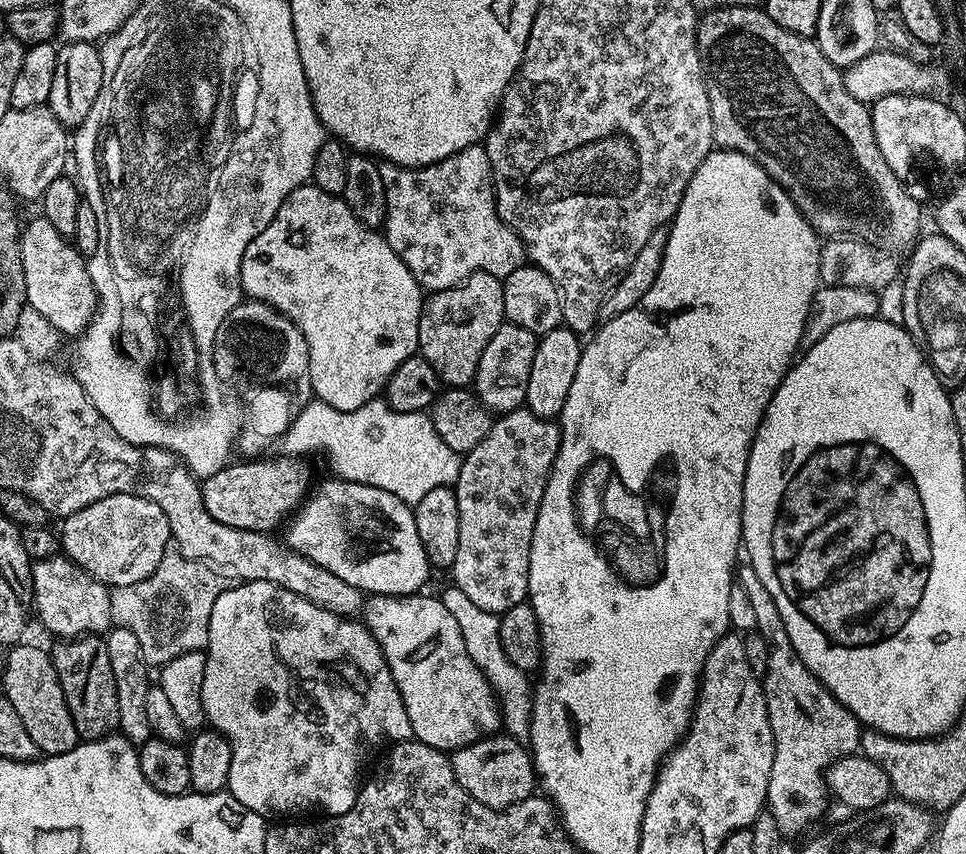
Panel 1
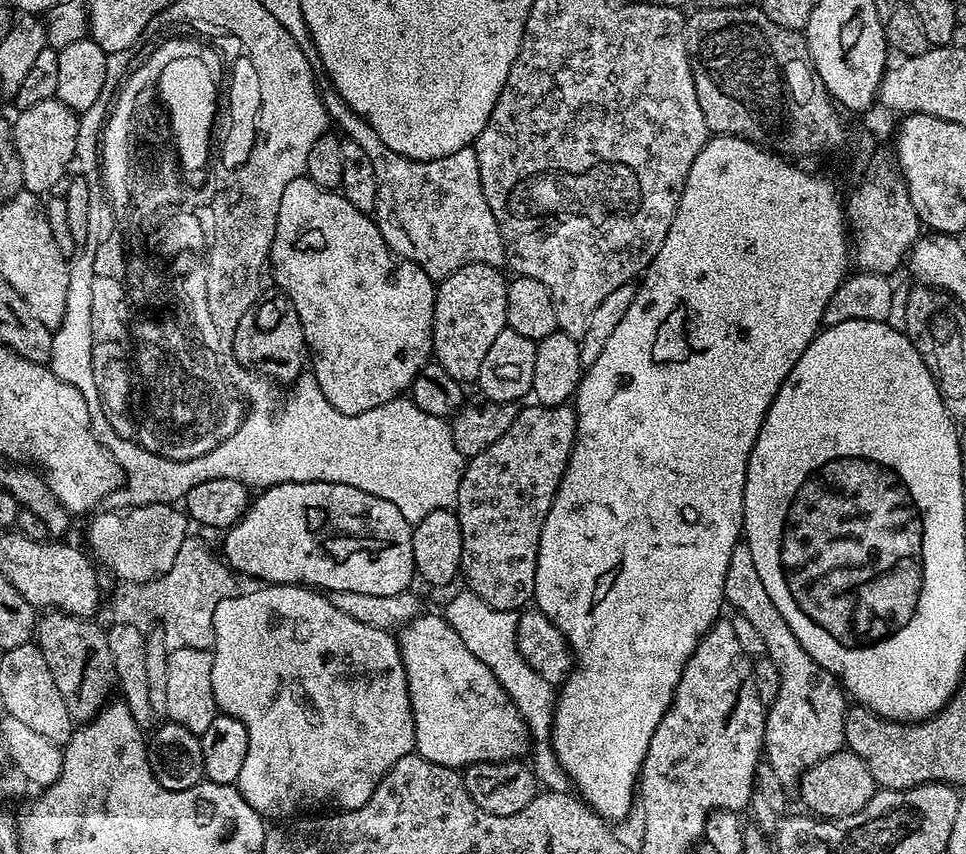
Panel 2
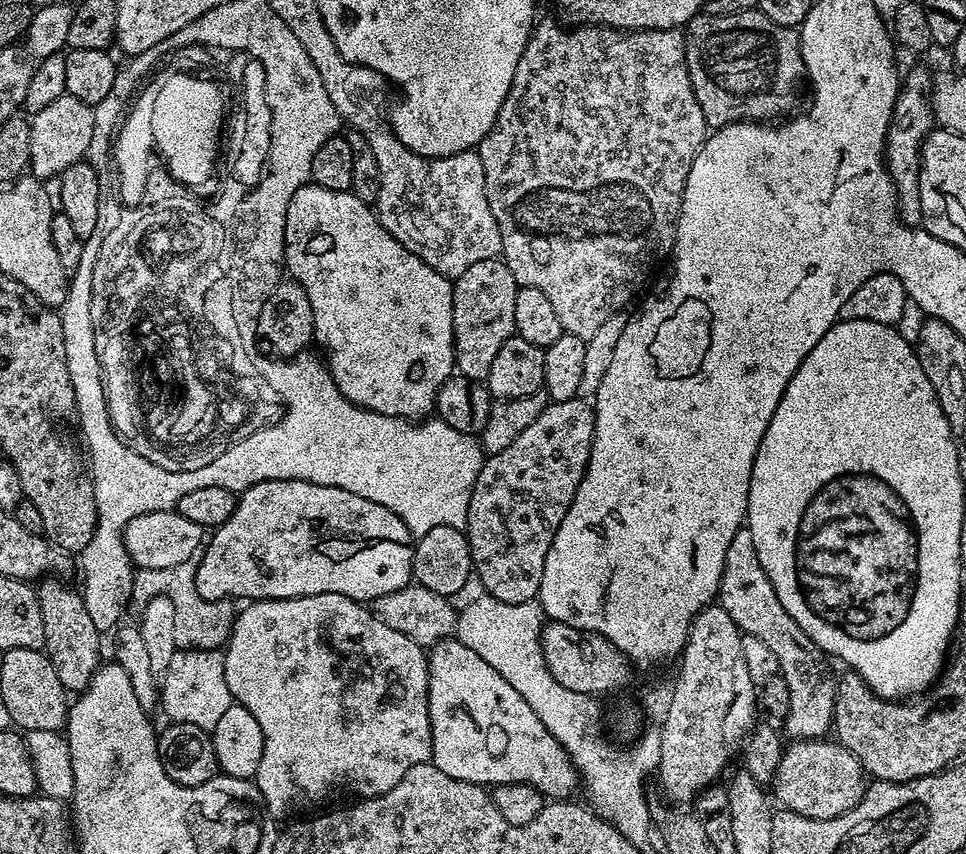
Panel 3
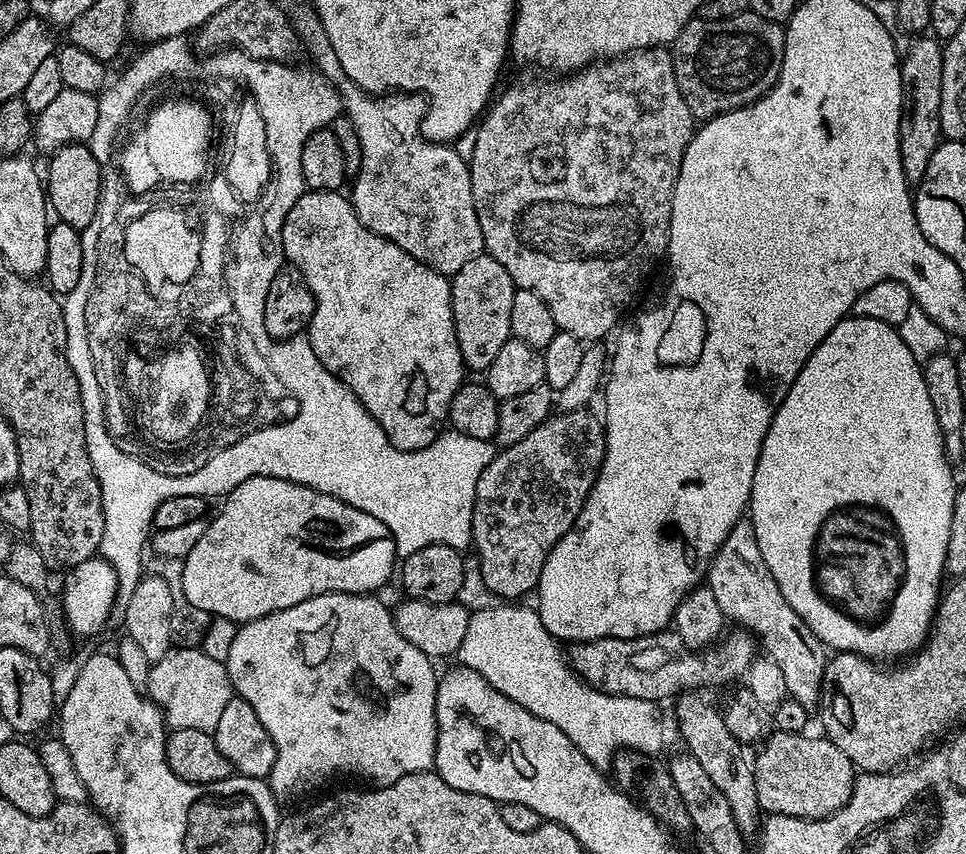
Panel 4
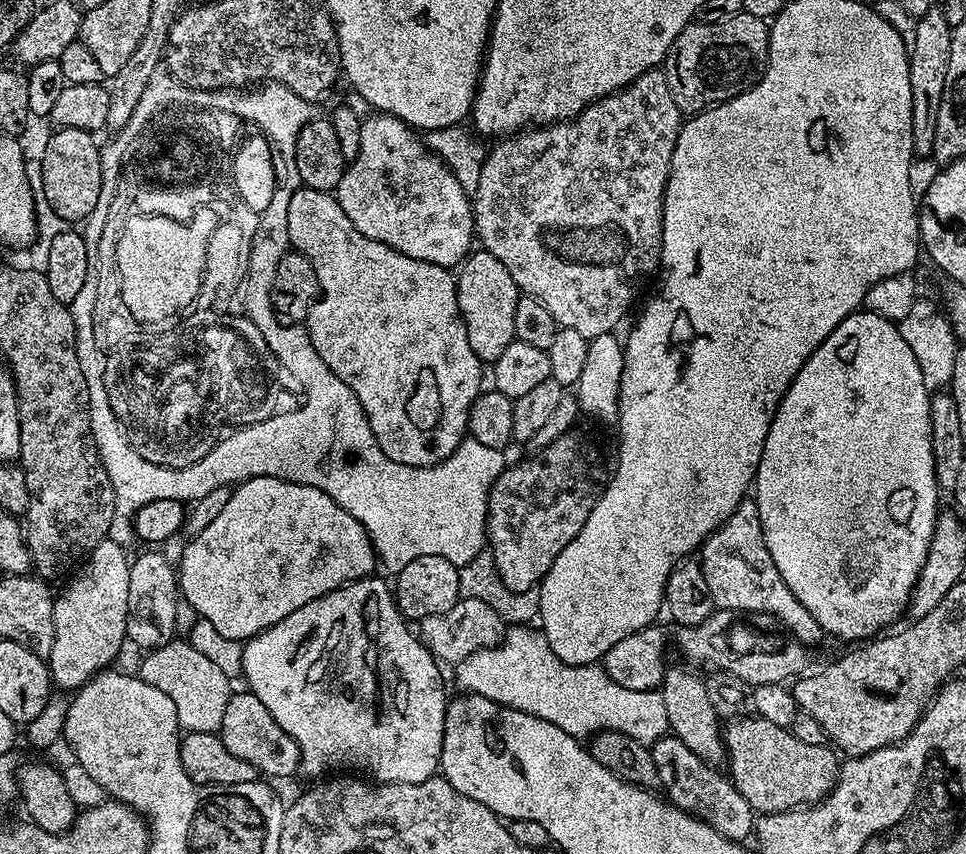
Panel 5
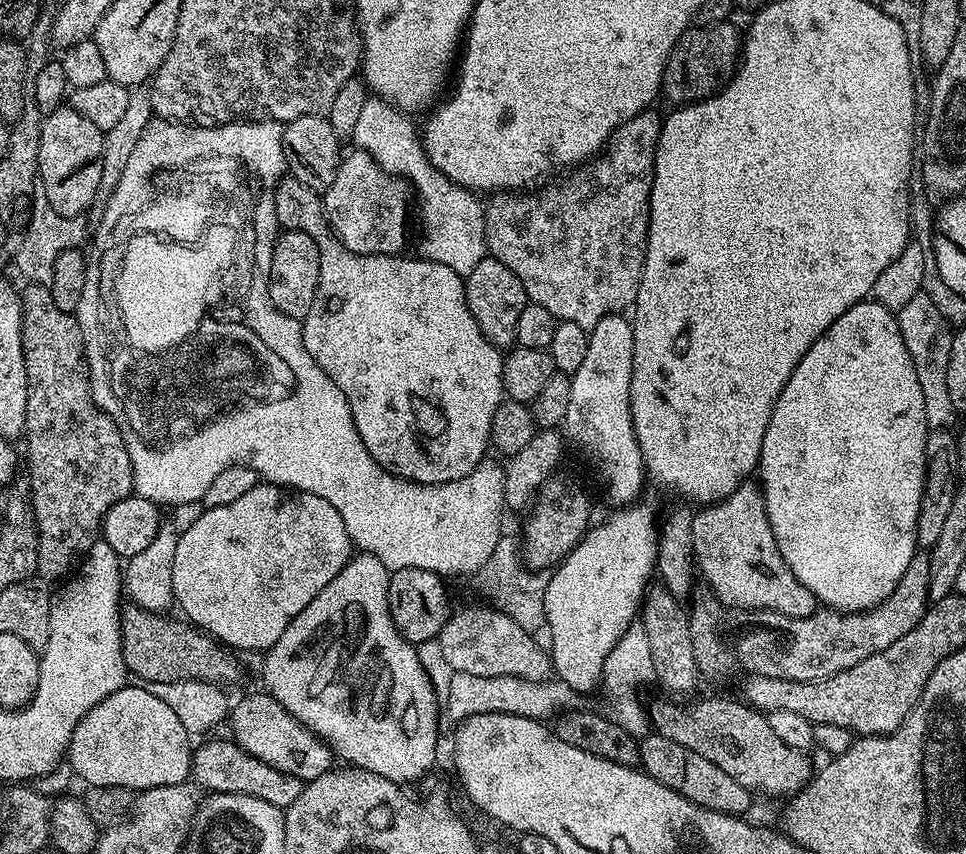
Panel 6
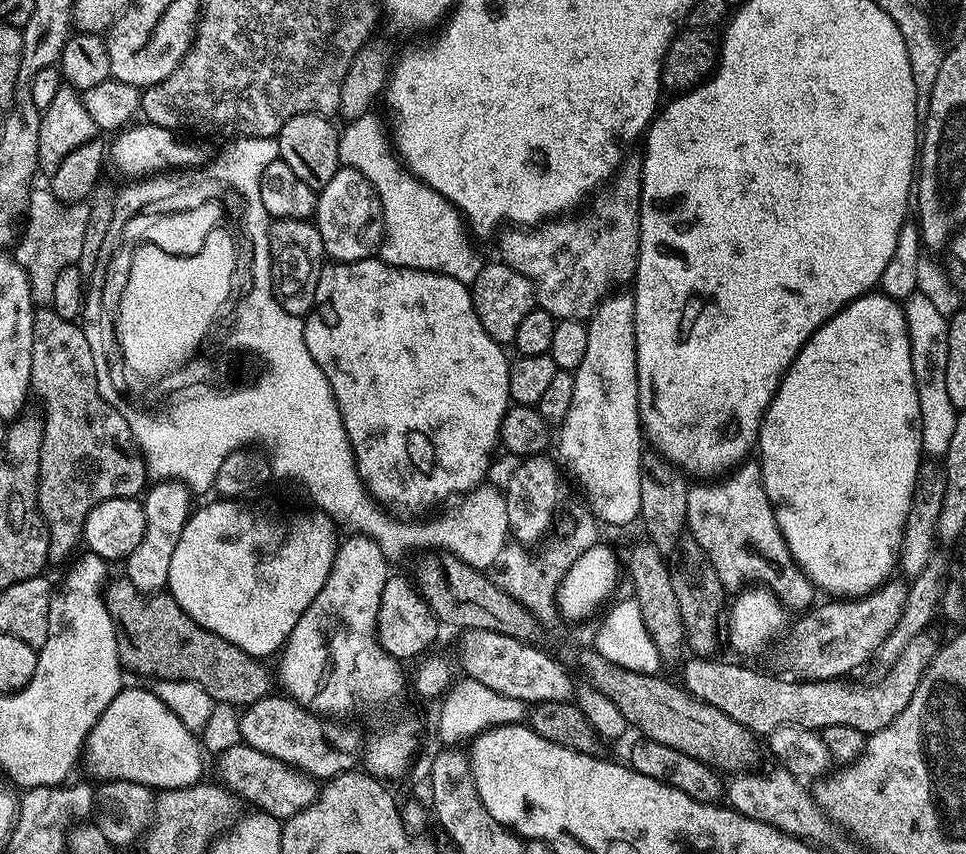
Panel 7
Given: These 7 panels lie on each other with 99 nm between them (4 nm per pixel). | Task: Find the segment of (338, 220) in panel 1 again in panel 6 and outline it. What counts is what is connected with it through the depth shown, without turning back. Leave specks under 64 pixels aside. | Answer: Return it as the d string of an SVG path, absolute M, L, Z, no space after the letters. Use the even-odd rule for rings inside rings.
M288 174L285 180L275 181L272 188L274 198L274 214L277 225L290 232L305 232L314 238L320 251L320 281L318 290L314 294L314 302L303 318L304 345L310 350L310 358L318 362L318 366L346 394L346 402L350 402L350 414L354 418L354 426L366 446L366 450L376 464L380 464L394 476L401 476L404 480L412 480L416 484L445 484L451 480L461 480L466 474L473 472L480 461L485 459L489 451L492 438L492 423L494 410L498 410L500 401L505 399L504 391L504 356L501 349L495 348L478 330L478 322L474 322L474 314L470 314L470 306L466 302L464 293L465 277L459 276L450 266L442 266L442 262L430 262L423 258L411 260L408 254L395 256L363 256L351 252L349 248L328 226L328 219L324 217L324 202L321 193L310 186L298 182Z

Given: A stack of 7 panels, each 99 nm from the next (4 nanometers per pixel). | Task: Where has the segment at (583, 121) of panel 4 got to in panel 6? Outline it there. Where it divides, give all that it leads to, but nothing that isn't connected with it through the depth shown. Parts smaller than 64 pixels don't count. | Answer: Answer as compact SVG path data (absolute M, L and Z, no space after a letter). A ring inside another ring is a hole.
M652 110L640 112L616 129L595 159L577 167L568 174L573 176L566 177L561 184L527 194L501 190L489 199L492 201L487 201L484 221L491 259L505 264L522 282L529 301L546 306L557 321L574 322L591 330L602 318L623 313L635 305L648 245L650 190L661 123L661 117L656 117Z

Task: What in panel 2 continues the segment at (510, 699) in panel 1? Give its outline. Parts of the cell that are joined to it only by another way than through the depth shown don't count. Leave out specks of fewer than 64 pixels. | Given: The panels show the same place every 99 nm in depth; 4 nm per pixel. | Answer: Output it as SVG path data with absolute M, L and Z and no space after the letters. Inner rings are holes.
M461 590L448 605L442 609L442 615L448 625L466 642L466 650L478 658L494 674L502 690L512 700L512 705L520 711L520 717L528 725L533 741L549 739L552 731L552 714L554 711L554 688L538 675L522 658L516 641L517 613L494 610L478 598L478 594Z

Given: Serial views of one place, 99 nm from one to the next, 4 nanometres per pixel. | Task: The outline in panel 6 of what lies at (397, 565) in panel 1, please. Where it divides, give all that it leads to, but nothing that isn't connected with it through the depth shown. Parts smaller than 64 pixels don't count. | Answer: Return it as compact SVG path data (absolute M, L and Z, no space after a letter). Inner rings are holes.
M258 482L246 494L226 506L204 508L201 516L184 533L181 531L176 538L174 582L172 583L172 595L175 603L178 608L180 604L181 610L185 612L181 613L195 624L199 631L208 633L212 639L219 640L229 649L239 650L241 653L243 653L242 651L258 651L257 653L259 653L261 650L270 650L274 646L274 642L278 642L282 638L282 630L286 630L286 626L290 626L290 622L294 618L298 618L298 614L302 614L302 610L306 606L310 606L310 602L314 602L314 598L318 598L322 586L330 586L330 582L334 582L336 575L347 566L354 555L354 545L346 530L346 522L342 522L342 514L338 514L338 510L334 510L334 506L330 506L330 502L326 502L326 498L318 498L318 494L309 492L293 491L280 504L280 492L281 489L277 485Z

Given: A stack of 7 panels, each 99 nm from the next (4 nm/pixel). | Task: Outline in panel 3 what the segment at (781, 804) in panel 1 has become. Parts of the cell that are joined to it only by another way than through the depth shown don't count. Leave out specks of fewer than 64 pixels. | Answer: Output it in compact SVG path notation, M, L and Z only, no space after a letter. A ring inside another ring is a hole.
M746 526L734 534L730 550L726 550L718 604L726 610L726 614L730 614L743 635L758 638L758 642L770 646L774 658L778 658L778 675L786 682L788 691L788 713L782 722L783 735L788 735L787 739L792 742L827 737L825 735L827 732L829 735L832 728L837 681L828 677L823 662L819 660L821 657L809 647L808 636L798 626L798 622L786 614L782 602L778 602L778 596L766 578L766 570L762 570L762 562L758 562L754 538L750 538L750 530Z

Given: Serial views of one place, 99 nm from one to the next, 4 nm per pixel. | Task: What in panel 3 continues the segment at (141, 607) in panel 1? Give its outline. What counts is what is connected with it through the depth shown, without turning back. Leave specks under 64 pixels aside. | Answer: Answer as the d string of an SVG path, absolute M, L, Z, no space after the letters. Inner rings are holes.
M190 559L173 568L145 568L137 571L133 578L131 603L143 606L153 596L168 596L174 606L174 642L177 649L216 650L228 643L230 616L224 613L225 605L223 603L207 600L202 598L202 594L198 594L196 566L197 561Z

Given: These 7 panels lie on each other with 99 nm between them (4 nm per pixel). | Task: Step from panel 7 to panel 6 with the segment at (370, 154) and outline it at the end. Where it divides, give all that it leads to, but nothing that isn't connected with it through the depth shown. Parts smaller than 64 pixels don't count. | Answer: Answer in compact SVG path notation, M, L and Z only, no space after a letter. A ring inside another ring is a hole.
M369 98L354 125L351 143L356 143L353 145L359 151L369 152L385 172L407 180L415 195L420 195L420 224L424 233L420 236L419 255L430 262L442 262L442 266L450 266L450 270L467 278L470 270L489 255L485 205L477 193L447 180L429 162L417 125L415 128L403 115L407 116L388 101Z

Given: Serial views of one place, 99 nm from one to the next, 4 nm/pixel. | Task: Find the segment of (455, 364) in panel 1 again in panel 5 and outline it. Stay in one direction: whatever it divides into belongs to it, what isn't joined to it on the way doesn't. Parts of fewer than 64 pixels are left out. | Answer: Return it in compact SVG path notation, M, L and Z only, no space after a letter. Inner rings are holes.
M476 250L459 265L456 277L458 310L466 326L466 338L470 338L470 350L482 362L494 362L502 358L506 346L516 339L514 330L514 309L521 298L520 287L510 278L510 270L494 258L494 254Z

